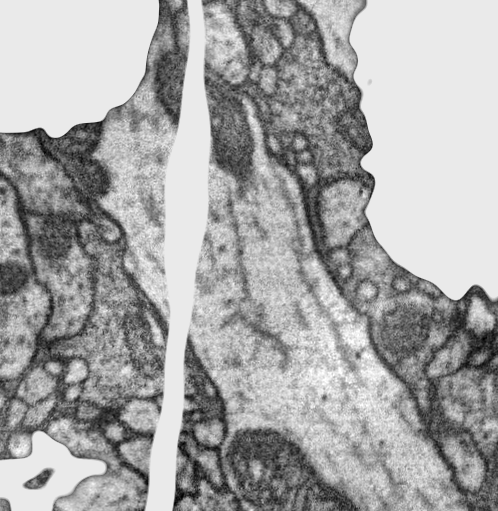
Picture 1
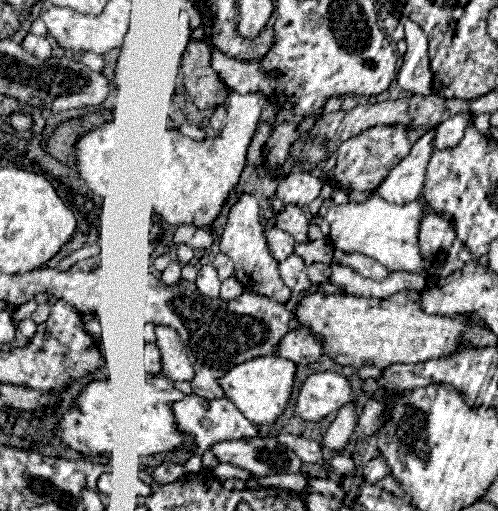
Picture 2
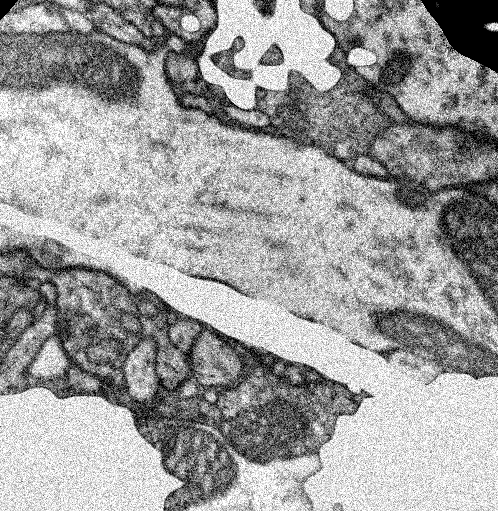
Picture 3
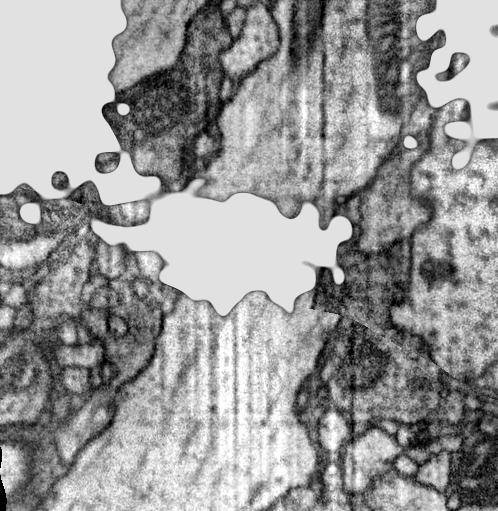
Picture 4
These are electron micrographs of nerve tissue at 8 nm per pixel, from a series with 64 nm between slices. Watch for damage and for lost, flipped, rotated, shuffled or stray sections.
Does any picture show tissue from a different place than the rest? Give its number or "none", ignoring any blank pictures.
2

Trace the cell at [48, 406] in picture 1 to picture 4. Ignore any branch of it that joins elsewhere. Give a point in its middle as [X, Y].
[455, 402]

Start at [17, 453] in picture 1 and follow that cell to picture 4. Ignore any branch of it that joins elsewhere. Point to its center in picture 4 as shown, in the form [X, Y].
[436, 473]

